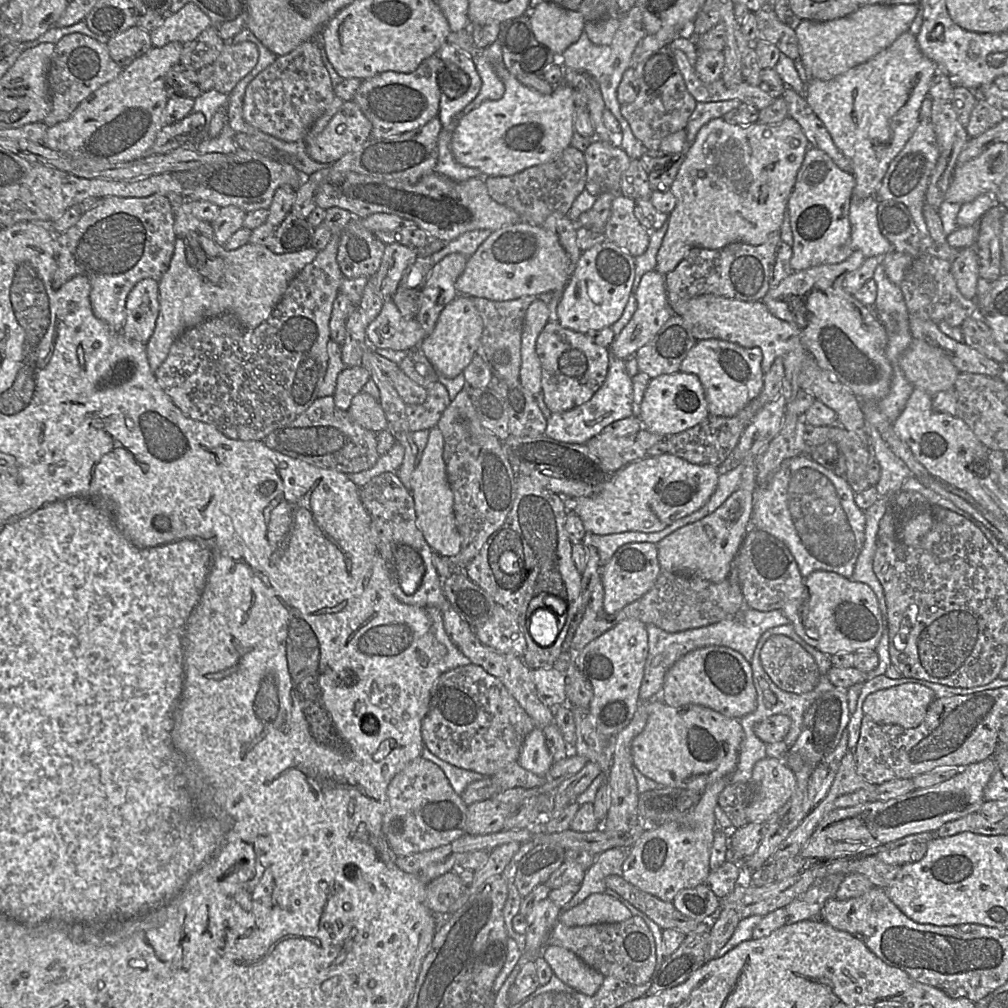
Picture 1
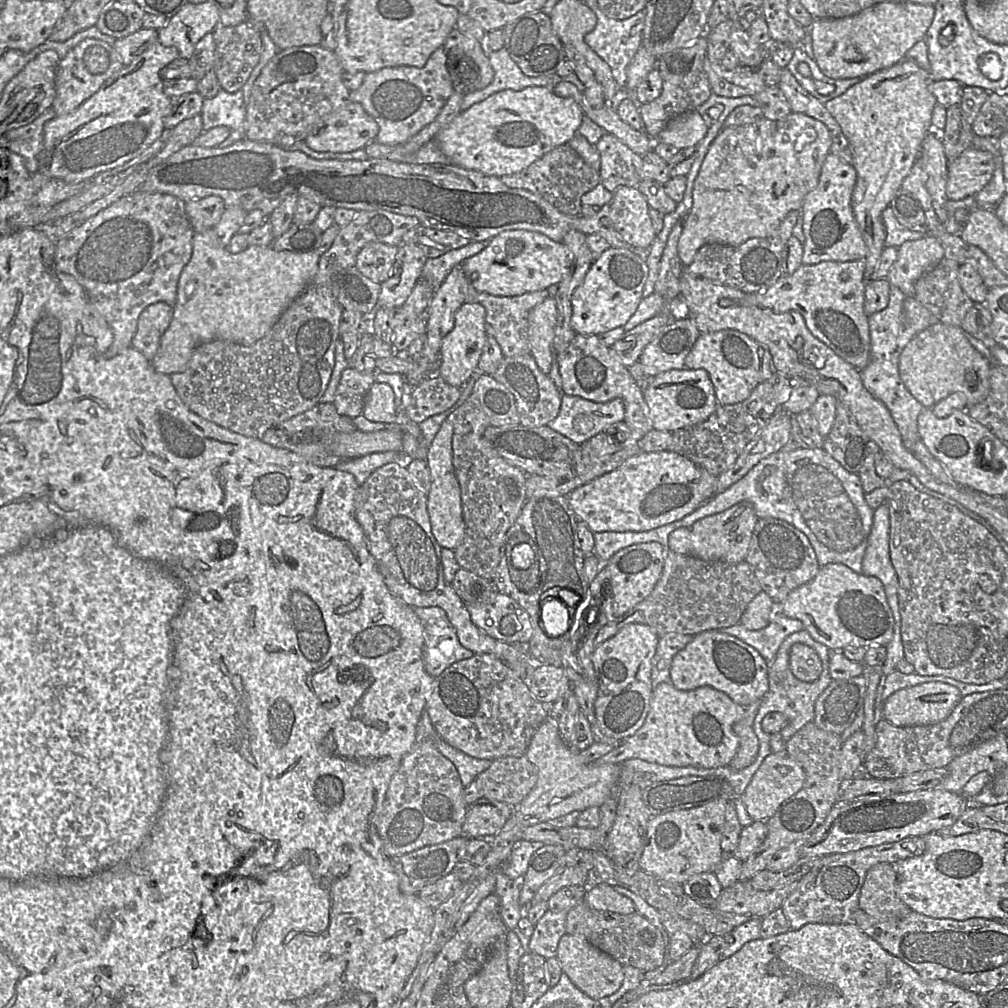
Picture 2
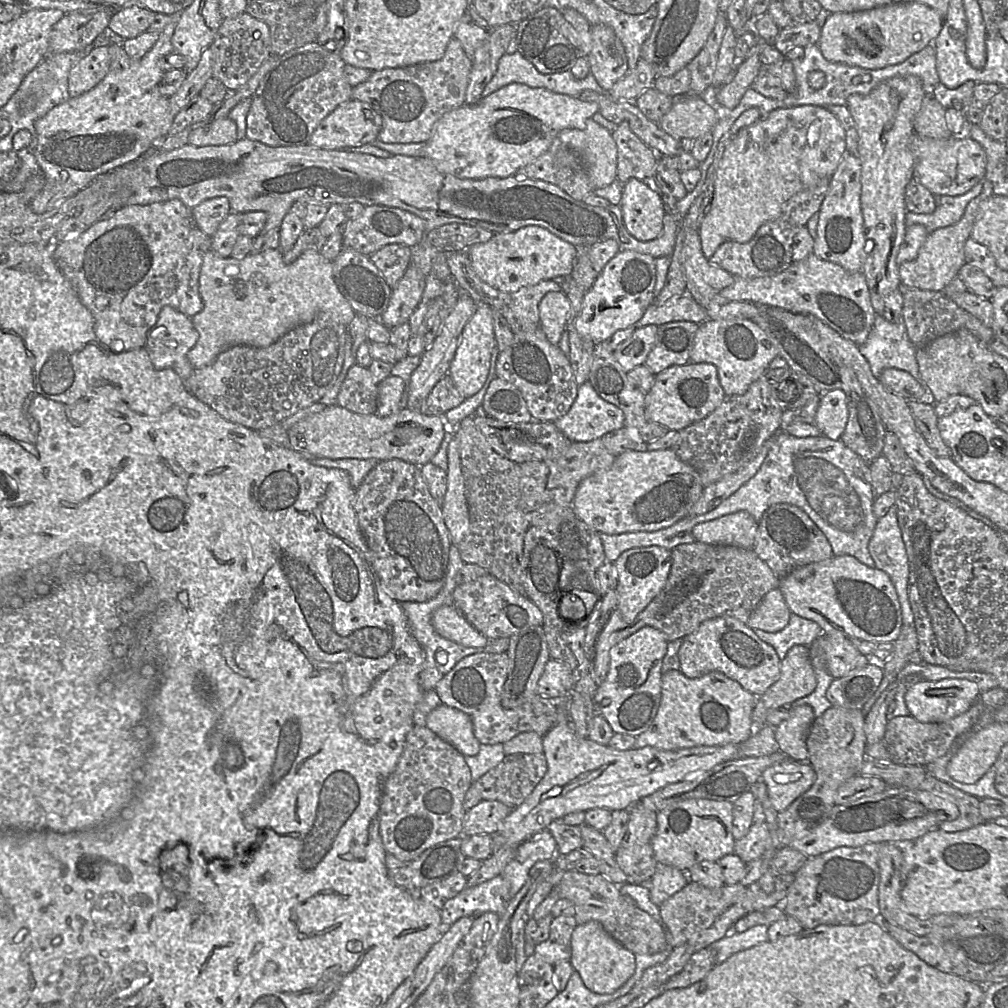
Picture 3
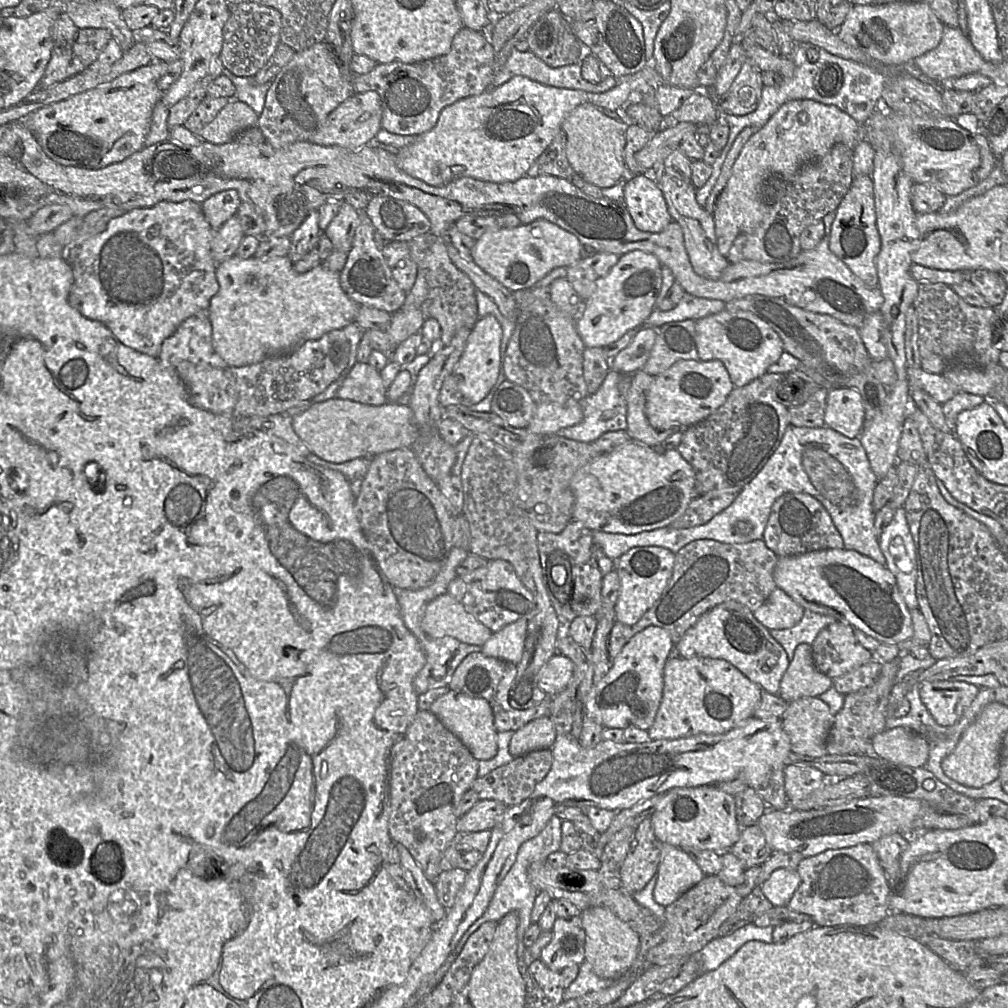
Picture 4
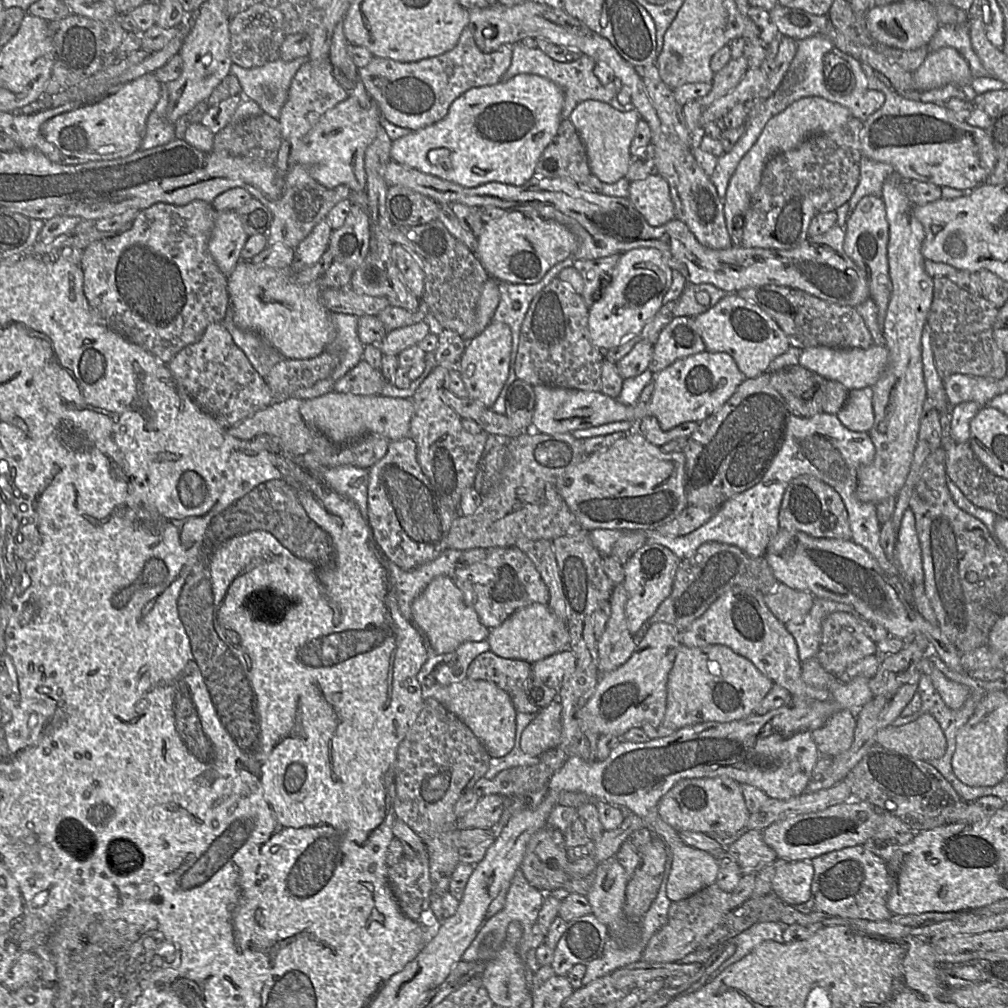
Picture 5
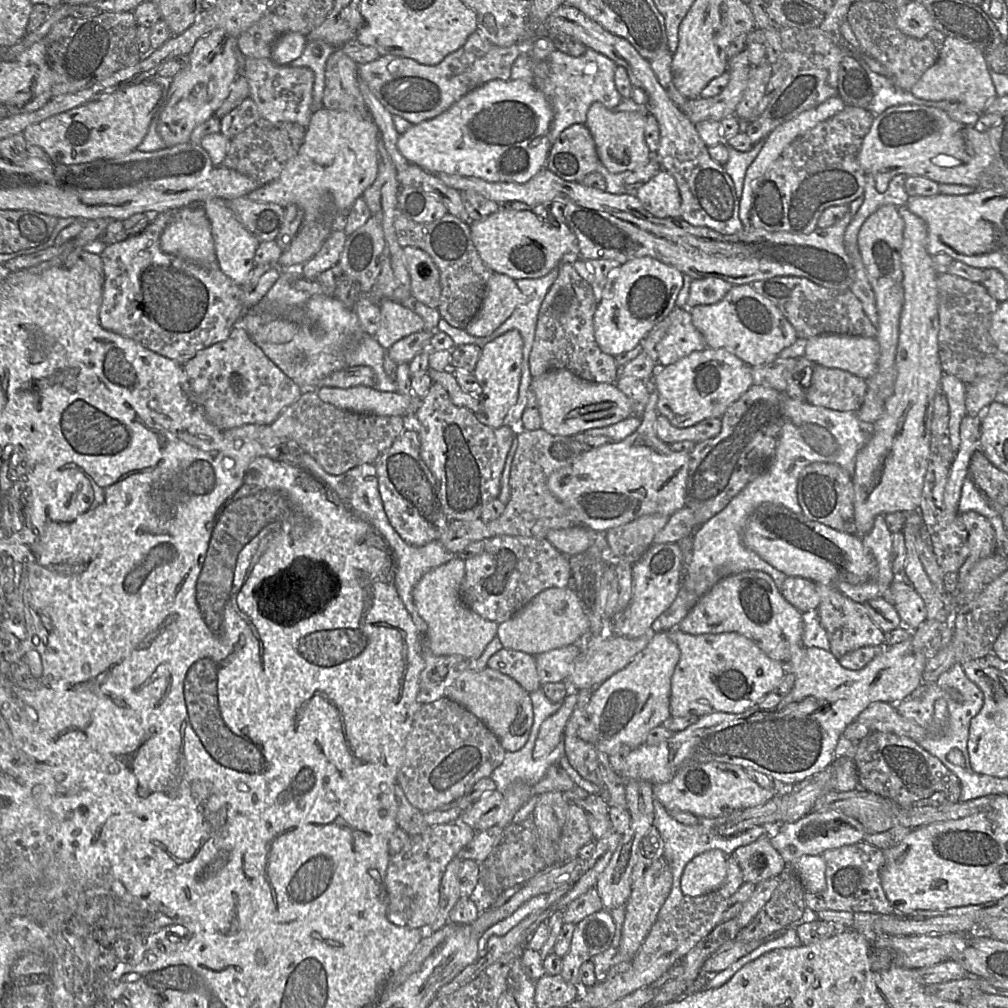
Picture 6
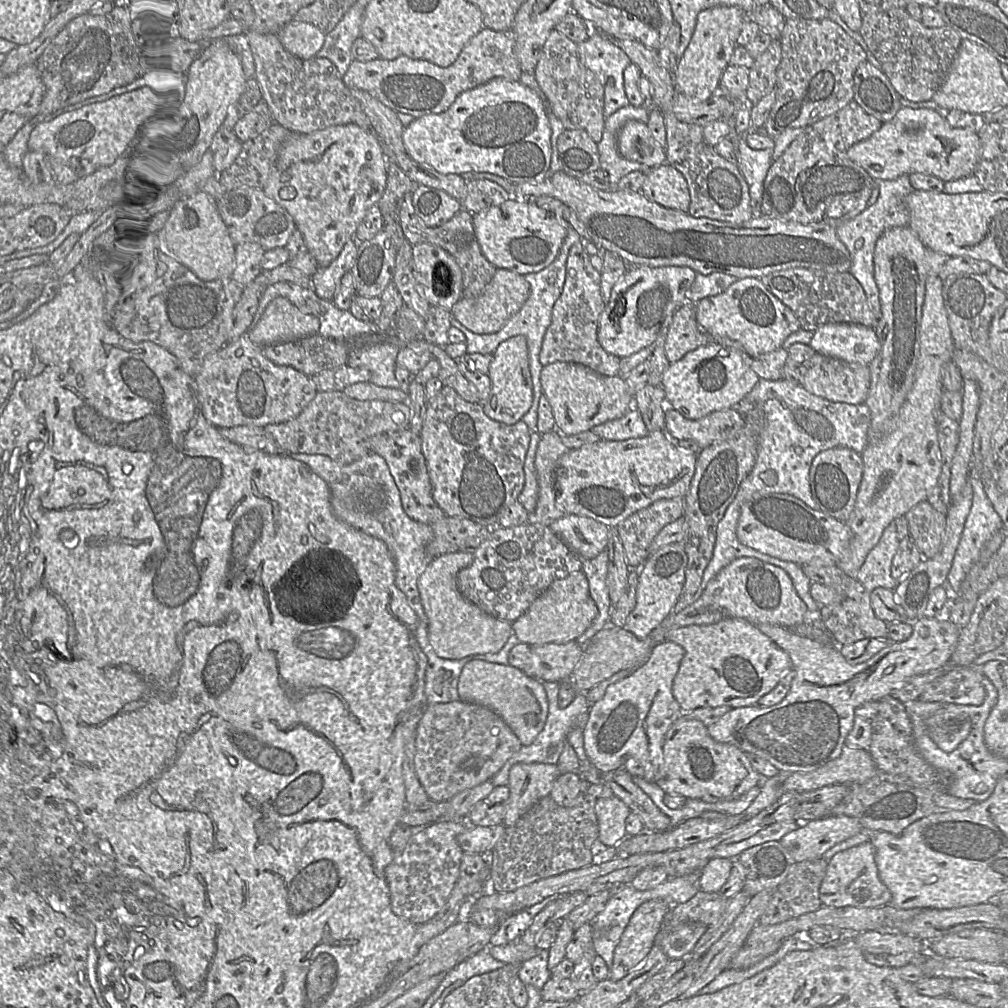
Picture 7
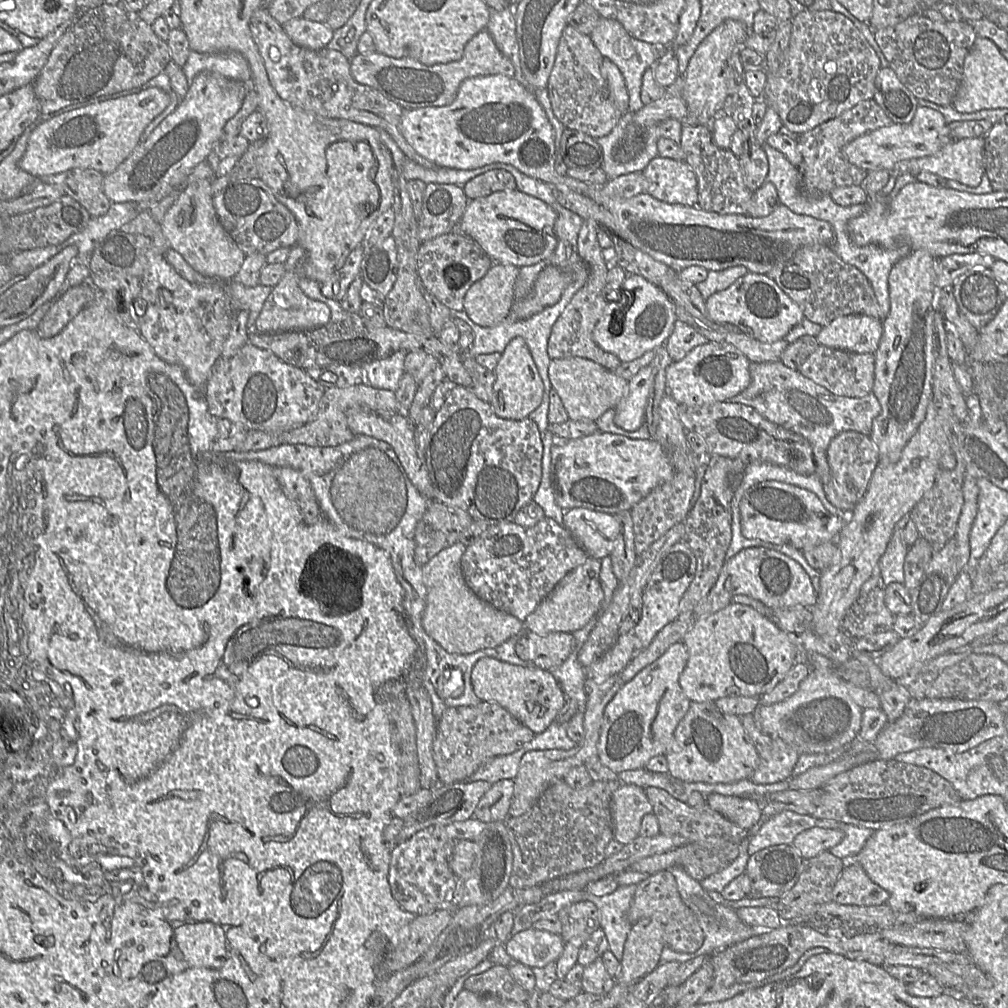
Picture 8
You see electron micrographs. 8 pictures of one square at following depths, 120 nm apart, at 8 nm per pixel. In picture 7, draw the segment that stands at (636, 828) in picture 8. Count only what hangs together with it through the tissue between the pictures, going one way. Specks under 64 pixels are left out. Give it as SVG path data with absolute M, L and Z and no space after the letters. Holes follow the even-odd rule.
M618 797L598 799L595 805L598 820L598 840L608 847L616 847L627 837L625 822L631 813Z

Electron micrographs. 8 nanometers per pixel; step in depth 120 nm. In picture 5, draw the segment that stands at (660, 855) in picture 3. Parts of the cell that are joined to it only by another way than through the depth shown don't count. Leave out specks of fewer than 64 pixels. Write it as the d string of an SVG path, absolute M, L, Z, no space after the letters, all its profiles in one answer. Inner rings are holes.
M726 776L680 780L660 799L658 813L677 832L704 833L727 847L746 829L750 816L740 785Z

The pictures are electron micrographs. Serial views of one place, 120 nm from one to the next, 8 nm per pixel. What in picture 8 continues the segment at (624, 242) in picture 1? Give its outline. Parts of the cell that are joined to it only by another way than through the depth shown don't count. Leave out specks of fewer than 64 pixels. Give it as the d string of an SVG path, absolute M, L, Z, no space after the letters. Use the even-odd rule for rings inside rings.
M656 156L642 175L647 182L646 193L652 197L669 204L697 206L697 177L685 161Z

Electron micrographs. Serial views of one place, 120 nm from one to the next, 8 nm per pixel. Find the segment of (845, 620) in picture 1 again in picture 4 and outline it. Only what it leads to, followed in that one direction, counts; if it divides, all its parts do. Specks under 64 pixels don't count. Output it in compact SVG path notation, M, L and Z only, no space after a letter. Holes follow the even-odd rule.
M845 548L810 551L797 556L778 558L773 571L777 588L783 590L807 611L833 617L880 643L900 644L913 636L911 611L905 604L895 576L873 559Z

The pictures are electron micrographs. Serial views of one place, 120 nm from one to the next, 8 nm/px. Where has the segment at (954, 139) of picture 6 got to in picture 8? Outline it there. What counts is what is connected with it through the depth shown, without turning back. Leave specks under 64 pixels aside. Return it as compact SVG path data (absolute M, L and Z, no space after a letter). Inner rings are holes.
M919 106L911 122L892 123L868 132L849 142L843 148L843 155L851 164L865 171L892 171L898 162L933 155L949 142L944 116L934 109Z

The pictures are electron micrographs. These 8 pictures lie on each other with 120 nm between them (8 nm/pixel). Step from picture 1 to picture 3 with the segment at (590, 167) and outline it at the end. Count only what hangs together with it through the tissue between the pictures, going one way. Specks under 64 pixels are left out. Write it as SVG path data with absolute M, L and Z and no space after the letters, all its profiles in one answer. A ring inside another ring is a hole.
M627 123L619 124L611 134L617 146L617 181L622 184L631 178L645 181L656 172L659 157L631 131Z

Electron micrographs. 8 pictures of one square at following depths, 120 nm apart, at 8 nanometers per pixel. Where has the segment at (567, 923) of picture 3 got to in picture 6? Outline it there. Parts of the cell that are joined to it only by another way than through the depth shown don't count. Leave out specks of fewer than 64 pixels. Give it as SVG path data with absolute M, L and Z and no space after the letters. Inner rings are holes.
M610 911L596 912L575 925L570 949L562 958L561 976L579 985L579 971L583 963L606 951L612 943L616 924Z

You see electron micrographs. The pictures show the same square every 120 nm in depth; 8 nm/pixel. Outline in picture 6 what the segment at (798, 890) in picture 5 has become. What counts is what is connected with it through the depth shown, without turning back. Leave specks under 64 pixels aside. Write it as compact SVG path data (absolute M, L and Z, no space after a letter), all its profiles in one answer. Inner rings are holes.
M822 855L802 856L788 864L799 877L805 892L818 893L826 886L826 863Z

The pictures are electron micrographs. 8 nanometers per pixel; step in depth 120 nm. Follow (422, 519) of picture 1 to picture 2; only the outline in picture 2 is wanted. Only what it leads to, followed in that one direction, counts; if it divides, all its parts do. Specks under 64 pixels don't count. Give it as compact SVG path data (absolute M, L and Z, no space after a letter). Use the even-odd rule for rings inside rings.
M445 420L431 442L426 458L431 474L431 487L427 493L427 510L432 534L442 548L451 550L455 550L460 545L465 532L461 489L453 466L453 430L453 424Z

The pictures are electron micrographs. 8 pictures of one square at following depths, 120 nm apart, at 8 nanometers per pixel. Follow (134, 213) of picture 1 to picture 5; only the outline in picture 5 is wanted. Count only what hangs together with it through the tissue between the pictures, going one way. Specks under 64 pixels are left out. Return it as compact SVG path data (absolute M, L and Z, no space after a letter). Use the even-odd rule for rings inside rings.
M194 200L181 206L155 203L137 212L130 229L115 233L111 237L94 241L84 248L80 264L84 274L84 294L98 322L103 323L127 340L148 351L165 365L168 365L183 348L198 342L210 324L222 323L229 309L228 278L221 272L208 249L216 212L211 203L202 200Z

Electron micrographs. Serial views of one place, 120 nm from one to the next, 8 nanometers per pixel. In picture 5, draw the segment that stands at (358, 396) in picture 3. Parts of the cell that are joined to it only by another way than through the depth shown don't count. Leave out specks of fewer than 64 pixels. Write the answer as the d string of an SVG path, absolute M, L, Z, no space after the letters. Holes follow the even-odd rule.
M361 360L353 369L336 381L334 391L357 395L379 395L385 384L381 371Z

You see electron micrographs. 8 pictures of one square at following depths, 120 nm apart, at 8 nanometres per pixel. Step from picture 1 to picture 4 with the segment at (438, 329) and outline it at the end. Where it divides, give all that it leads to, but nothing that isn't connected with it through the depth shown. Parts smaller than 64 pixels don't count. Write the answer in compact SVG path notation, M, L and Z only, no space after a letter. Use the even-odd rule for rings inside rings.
M493 315L479 317L470 330L463 353L452 372L465 402L469 404L480 402L495 385L502 365L500 352L502 333L501 324Z

